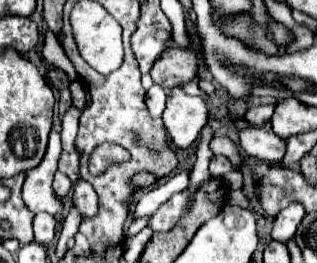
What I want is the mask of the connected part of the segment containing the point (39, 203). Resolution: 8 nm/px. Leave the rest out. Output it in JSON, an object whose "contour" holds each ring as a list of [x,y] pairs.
{"contour":[[[54,129],[49,134],[45,155],[38,168],[26,172],[26,182],[22,188],[24,204],[34,212],[58,214],[62,210],[62,198],[52,192],[54,174],[57,171],[57,161],[62,152],[61,137]]]}

